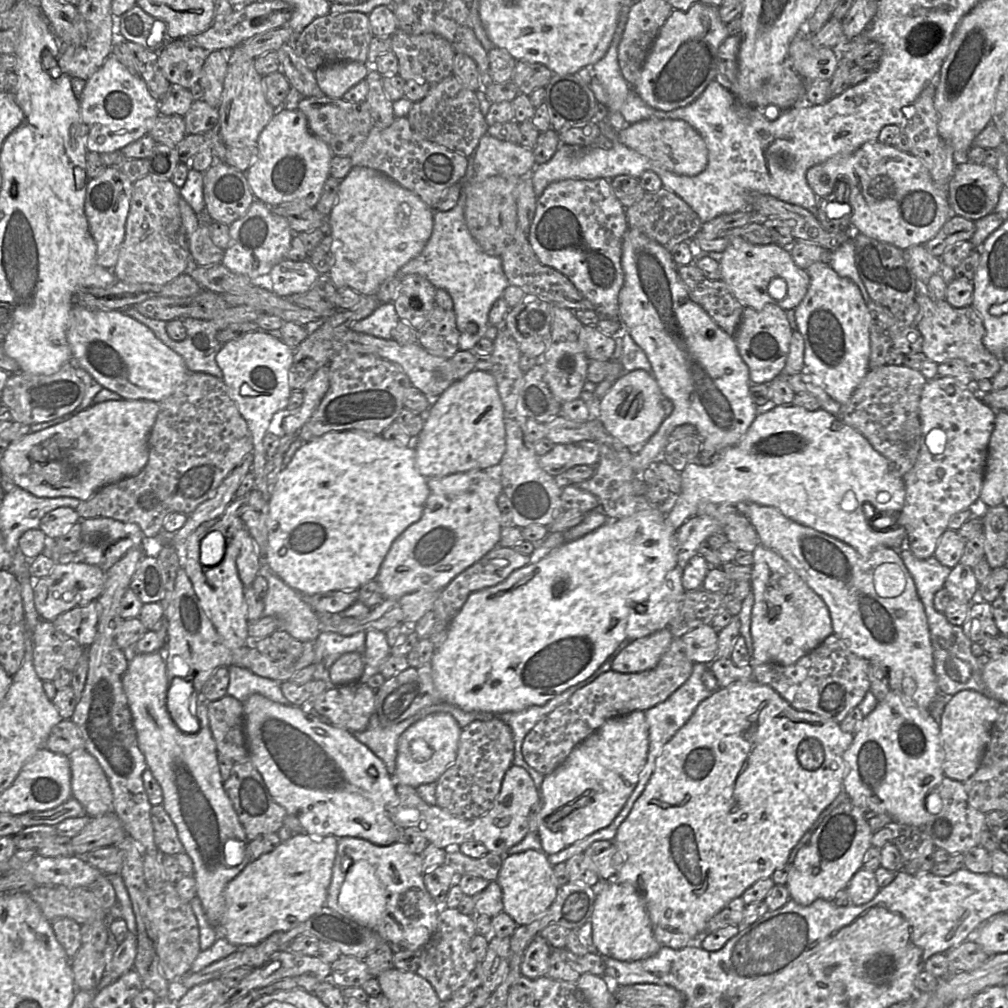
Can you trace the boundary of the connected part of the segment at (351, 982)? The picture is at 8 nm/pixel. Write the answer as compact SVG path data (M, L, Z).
M341 955L331 964L331 983L339 988L362 987L371 978L363 960Z

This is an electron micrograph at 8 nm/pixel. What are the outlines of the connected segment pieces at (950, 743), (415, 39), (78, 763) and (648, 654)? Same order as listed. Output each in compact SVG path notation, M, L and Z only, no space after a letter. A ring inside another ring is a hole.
M963 690L946 704L939 723L944 752L943 772L950 779L965 782L979 768L991 731L998 717L1001 702L973 690Z
M400 29L391 38L391 51L396 55L399 64L398 75L405 81L417 80L436 84L453 74L456 52L447 39L433 33L411 35Z
M86 750L68 755L71 769L71 798L75 798L89 817L113 812L108 779L97 760Z
M668 628L634 640L612 660L611 670L638 673L653 669L668 650L674 637Z

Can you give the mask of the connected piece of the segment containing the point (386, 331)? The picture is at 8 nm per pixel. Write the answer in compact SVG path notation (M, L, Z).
M393 302L381 303L380 306L366 318L352 322L353 331L366 333L378 338L392 339L392 329L400 318Z

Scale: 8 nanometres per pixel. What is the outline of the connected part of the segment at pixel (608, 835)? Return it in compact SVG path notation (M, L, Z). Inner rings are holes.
M695 663L693 666L692 673L688 680L678 688L669 698L667 698L664 702L655 705L654 707L644 711L646 722L649 727L649 749L647 760L643 770L640 773L639 781L628 798L626 804L616 816L614 821L604 829L598 830L595 833L589 835L588 837L575 842L574 844L568 846L567 848L561 850L560 852L552 855L548 855L548 861L552 866L555 866L558 863L566 862L572 856L577 854L584 854L587 848L595 841L607 840L614 841L616 837L616 833L618 827L621 823L626 819L628 814L630 813L635 801L641 795L643 790L645 789L654 769L657 757L661 754L664 745L677 733L677 731L684 726L687 721L691 718L697 706L709 697L713 692L710 692L706 689L705 685L702 682L702 676L704 671L710 665L704 663Z

